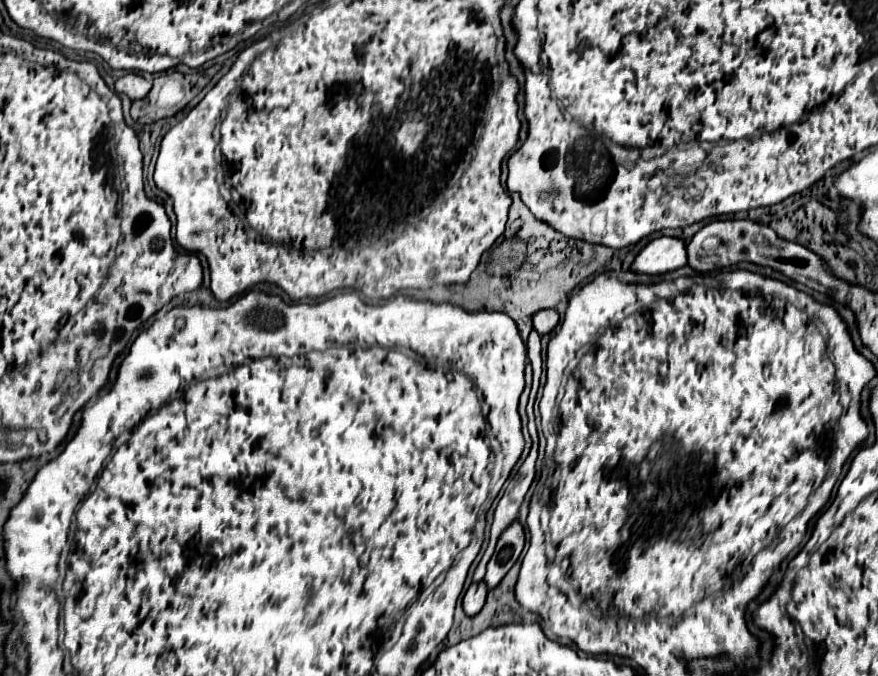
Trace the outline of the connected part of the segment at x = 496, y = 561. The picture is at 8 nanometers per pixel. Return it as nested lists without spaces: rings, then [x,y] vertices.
[[[515,520],[499,536],[499,540],[495,544],[495,552],[487,564],[485,582],[489,588],[495,588],[501,582],[501,578],[511,570],[511,566],[517,562],[523,546],[525,546],[523,526],[519,524],[519,520]]]

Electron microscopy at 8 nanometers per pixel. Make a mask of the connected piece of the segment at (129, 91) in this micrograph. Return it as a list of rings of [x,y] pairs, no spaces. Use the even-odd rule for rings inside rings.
[[[125,74],[115,82],[115,90],[117,92],[125,92],[131,100],[139,100],[143,96],[147,96],[147,92],[151,90],[151,82],[145,80],[141,74]]]

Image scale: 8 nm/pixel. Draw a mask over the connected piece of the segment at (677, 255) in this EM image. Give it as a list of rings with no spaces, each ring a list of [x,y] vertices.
[[[661,236],[651,240],[635,258],[633,270],[645,274],[663,274],[687,264],[687,244],[681,238]]]

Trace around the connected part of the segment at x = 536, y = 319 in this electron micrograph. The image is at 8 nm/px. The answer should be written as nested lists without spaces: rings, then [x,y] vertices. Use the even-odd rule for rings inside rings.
[[[545,308],[545,310],[539,310],[535,316],[533,316],[533,328],[539,332],[539,334],[547,334],[551,332],[559,322],[559,314],[557,310],[553,308]]]

